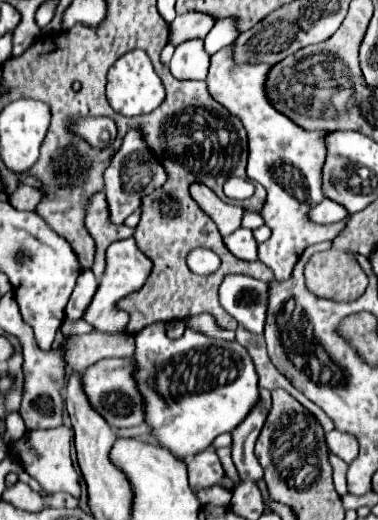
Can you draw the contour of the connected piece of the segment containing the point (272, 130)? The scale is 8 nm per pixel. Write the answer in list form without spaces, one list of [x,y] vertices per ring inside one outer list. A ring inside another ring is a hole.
[[[234,46],[216,52],[210,58],[208,92],[220,102],[230,114],[242,120],[248,134],[248,168],[250,180],[260,182],[268,190],[268,200],[262,208],[266,226],[272,228],[272,238],[258,246],[258,258],[274,270],[274,280],[288,280],[294,264],[298,262],[304,248],[310,244],[332,241],[348,222],[350,214],[335,224],[314,224],[308,212],[324,200],[322,190],[322,166],[326,158],[326,136],[328,130],[308,132],[296,126],[288,116],[280,114],[266,96],[266,78],[272,64],[238,64],[232,54]],[[296,182],[296,184],[286,184]]]

